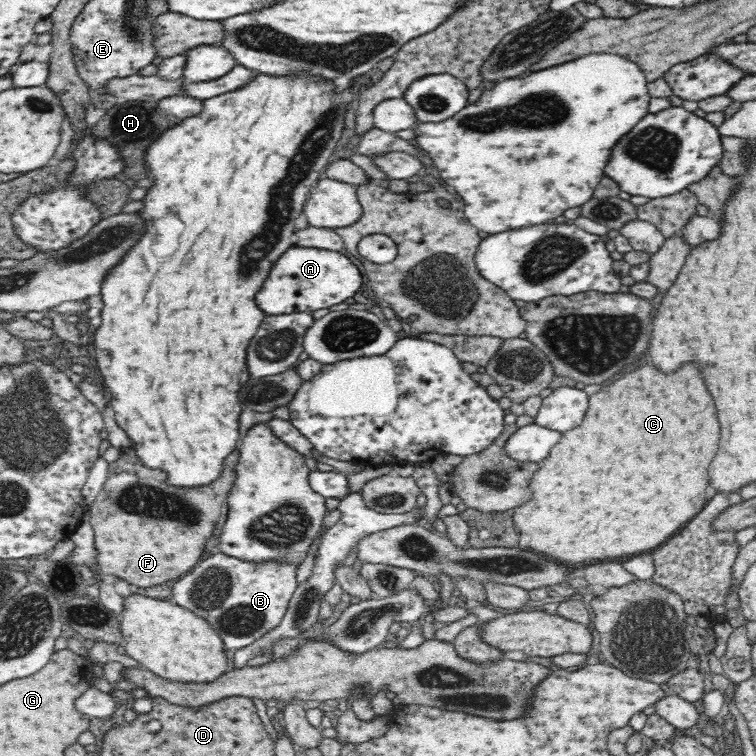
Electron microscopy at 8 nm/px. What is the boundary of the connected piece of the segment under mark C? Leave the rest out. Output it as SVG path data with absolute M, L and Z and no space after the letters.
M642 364L634 368L632 372L622 374L614 382L606 384L600 394L592 394L589 398L590 406L584 416L584 422L578 428L572 428L568 432L562 433L560 442L552 448L548 460L542 462L542 468L532 476L532 498L514 510L511 516L511 527L516 536L528 534L530 536L528 549L539 555L546 554L547 558L562 565L576 565L585 567L590 564L602 563L602 560L617 561L617 558L630 558L636 554L642 554L646 550L652 552L652 548L659 547L670 537L673 537L678 530L692 518L696 516L706 502L706 488L708 488L708 464L712 462L716 450L718 450L718 440L720 440L720 424L716 418L716 408L710 392L706 390L702 382L702 374L694 364L682 364L676 372L664 374L652 364Z

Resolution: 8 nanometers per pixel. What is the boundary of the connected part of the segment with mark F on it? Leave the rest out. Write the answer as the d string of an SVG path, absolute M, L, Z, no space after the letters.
M134 447L125 448L121 450L120 457L115 462L109 464L108 478L104 483L102 491L98 496L93 505L93 511L87 513L85 518L84 528L94 533L94 548L96 549L96 558L99 569L104 575L120 576L122 580L130 582L131 585L140 586L140 588L148 588L148 586L156 586L162 584L166 580L176 580L180 578L184 572L188 572L202 556L204 552L204 546L208 542L208 538L212 536L212 530L214 530L214 524L218 522L220 518L220 512L212 512L212 483L199 486L200 488L174 488L168 484L168 474L164 470L153 470L147 468L142 460L136 455Z

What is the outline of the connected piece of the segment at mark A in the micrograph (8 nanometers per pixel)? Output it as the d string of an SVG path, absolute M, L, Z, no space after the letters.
M294 245L273 264L255 300L266 315L311 313L348 300L360 290L360 286L360 270L340 251Z

